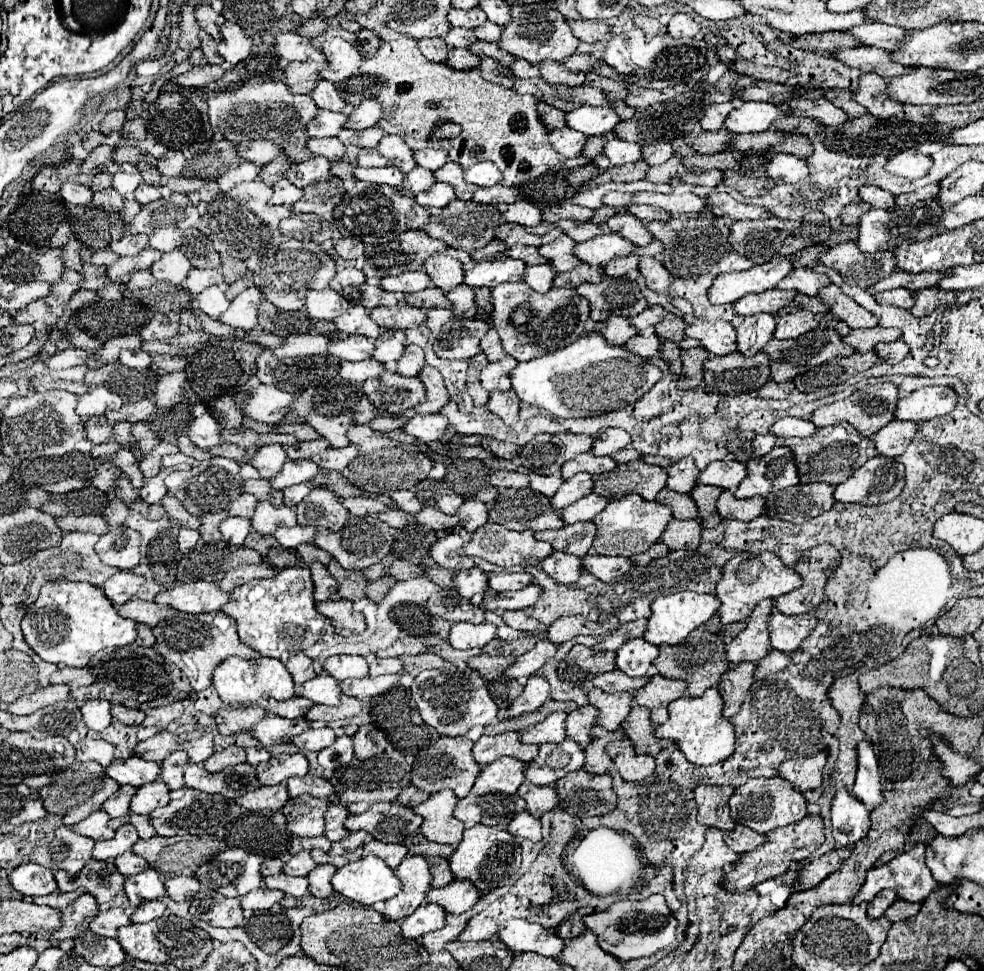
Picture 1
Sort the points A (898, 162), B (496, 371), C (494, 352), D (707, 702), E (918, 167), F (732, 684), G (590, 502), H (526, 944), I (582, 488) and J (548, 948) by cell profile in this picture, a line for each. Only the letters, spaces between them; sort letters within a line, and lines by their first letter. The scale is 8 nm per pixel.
A E
B
C
D
F
G
H J
I

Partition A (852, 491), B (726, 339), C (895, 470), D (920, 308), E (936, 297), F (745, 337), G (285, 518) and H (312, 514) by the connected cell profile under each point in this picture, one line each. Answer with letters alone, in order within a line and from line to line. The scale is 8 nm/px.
A C
B
D E
F
G
H

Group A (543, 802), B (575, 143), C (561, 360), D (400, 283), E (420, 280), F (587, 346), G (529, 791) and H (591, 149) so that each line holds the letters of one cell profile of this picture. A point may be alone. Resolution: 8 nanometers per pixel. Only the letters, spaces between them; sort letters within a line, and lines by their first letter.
A G
B
C F
D E
H

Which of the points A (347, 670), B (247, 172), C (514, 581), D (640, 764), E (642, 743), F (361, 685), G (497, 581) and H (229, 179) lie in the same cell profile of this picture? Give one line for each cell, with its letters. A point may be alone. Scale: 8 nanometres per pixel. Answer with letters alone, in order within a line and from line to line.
A
B H
C G
D
E
F

